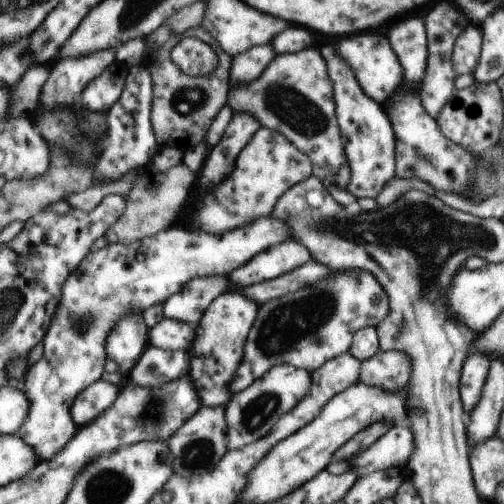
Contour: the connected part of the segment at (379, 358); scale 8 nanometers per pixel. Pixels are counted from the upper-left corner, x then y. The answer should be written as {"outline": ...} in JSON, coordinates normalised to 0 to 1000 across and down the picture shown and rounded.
{"outline":[[[750,698],[734,714],[718,718],[714,754],[738,768],[794,774],[806,766],[817,738],[817,722],[802,698]]]}

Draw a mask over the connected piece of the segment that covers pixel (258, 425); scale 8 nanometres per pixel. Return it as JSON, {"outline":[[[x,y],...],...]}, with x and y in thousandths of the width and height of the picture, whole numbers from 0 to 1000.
{"outline":[[[552,722],[508,752],[496,768],[460,784],[448,806],[452,893],[494,883],[528,865],[544,849],[548,833],[601,792],[615,764],[617,742],[609,734]]]}

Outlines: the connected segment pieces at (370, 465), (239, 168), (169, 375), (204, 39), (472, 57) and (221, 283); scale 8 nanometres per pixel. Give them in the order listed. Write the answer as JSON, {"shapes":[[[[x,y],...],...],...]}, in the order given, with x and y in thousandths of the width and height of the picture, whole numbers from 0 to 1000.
{"shapes":[[[[778,849],[766,865],[752,869],[734,889],[692,911],[710,944],[722,946],[742,937],[758,937],[778,927],[804,931],[810,921],[821,873],[813,849]]],[[[516,252],[512,262],[488,284],[488,294],[476,300],[472,317],[468,317],[468,333],[464,345],[452,349],[452,357],[444,355],[440,369],[427,369],[419,379],[405,387],[399,399],[377,399],[377,413],[385,413],[385,425],[373,425],[373,456],[397,458],[423,466],[444,464],[452,456],[476,452],[496,444],[500,437],[516,433],[516,429],[532,429],[542,419],[550,397],[573,379],[585,365],[609,355],[621,345],[621,325],[597,298],[591,298],[562,266],[542,260],[532,252]]],[[[296,687],[254,742],[266,764],[306,770],[373,744],[375,734],[369,696],[341,698]]],[[[401,52],[341,69],[317,95],[317,135],[300,145],[304,204],[300,248],[315,296],[389,294],[411,270],[425,234],[452,206],[464,115],[440,99]]],[[[929,48],[909,69],[895,111],[901,139],[909,149],[938,147],[954,113],[956,85],[958,63],[948,50]]],[[[389,550],[323,603],[323,627],[389,649],[419,603],[452,575],[450,550]]]]}

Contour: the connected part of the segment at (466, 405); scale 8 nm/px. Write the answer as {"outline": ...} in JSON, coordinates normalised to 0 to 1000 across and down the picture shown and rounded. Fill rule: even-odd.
{"outline":[[[933,702],[929,714],[921,718],[917,750],[913,750],[913,790],[917,790],[917,810],[925,817],[937,817],[944,810],[956,786],[968,730],[972,730],[972,718],[956,702]]]}

